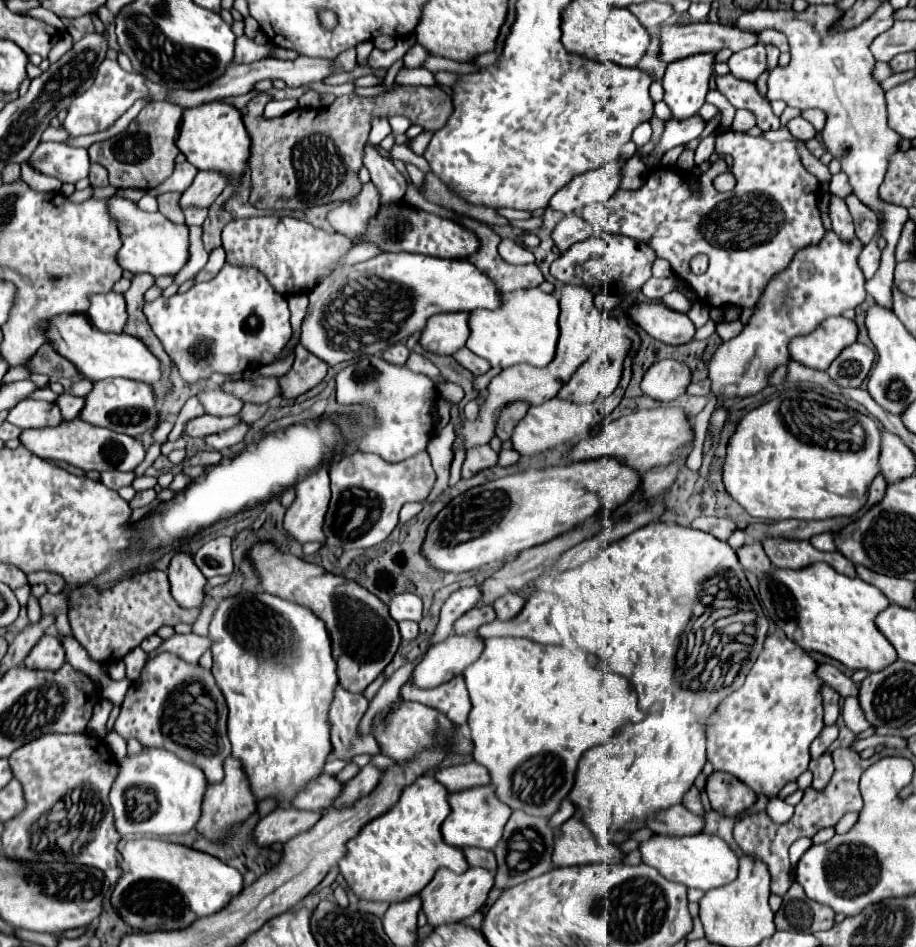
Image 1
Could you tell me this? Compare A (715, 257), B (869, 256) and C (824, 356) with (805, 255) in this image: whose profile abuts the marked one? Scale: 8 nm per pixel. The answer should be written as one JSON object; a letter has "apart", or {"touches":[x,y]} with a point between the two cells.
{"A":{"touches":[788,265]},"B":{"touches":[858,264]},"C":{"touches":[808,333]}}

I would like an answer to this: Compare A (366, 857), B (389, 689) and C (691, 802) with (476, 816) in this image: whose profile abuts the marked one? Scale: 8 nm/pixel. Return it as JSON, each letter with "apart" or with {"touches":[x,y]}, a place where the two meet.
{"A":{"touches":[443,822]},"B":"apart","C":"apart"}

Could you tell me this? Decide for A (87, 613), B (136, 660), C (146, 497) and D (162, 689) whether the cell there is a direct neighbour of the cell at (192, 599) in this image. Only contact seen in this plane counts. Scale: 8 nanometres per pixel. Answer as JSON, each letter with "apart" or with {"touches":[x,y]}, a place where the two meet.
{"A":{"touches":[175,598]},"B":"apart","C":"apart","D":"apart"}

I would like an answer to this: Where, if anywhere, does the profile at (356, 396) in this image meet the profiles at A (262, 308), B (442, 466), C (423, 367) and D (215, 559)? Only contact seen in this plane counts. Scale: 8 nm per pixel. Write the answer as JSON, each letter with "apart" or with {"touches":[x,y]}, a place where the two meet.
{"A":"apart","B":{"touches":[429,440]},"C":{"touches":[420,373]},"D":"apart"}

